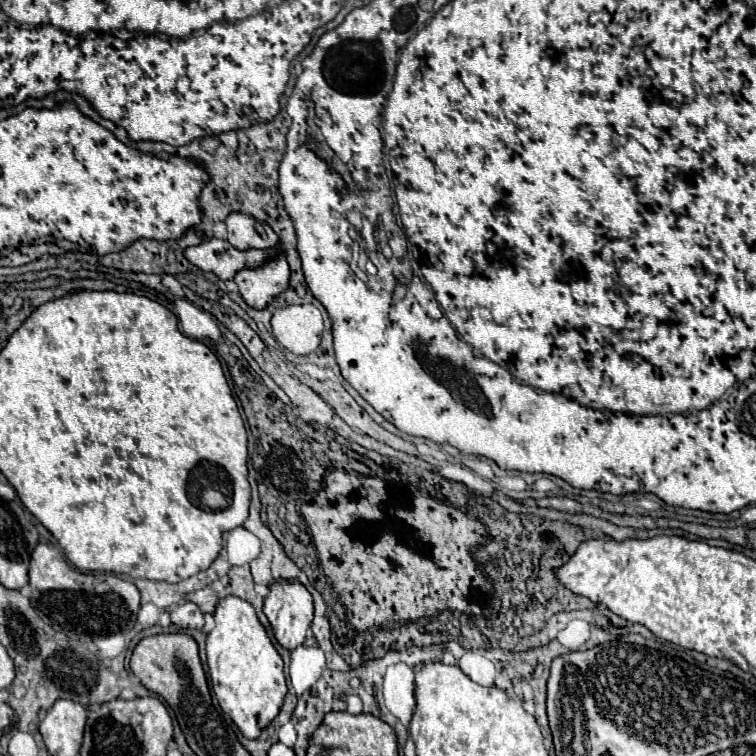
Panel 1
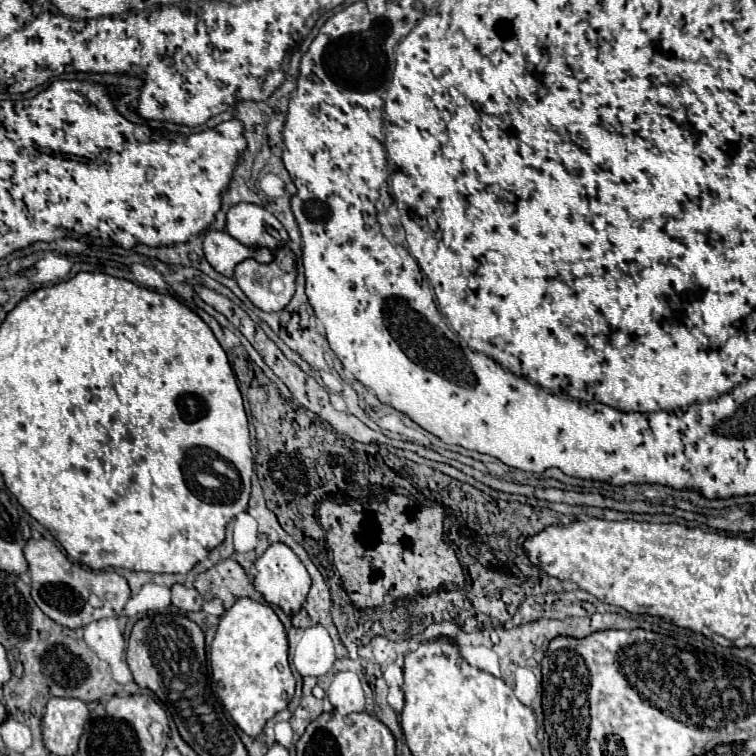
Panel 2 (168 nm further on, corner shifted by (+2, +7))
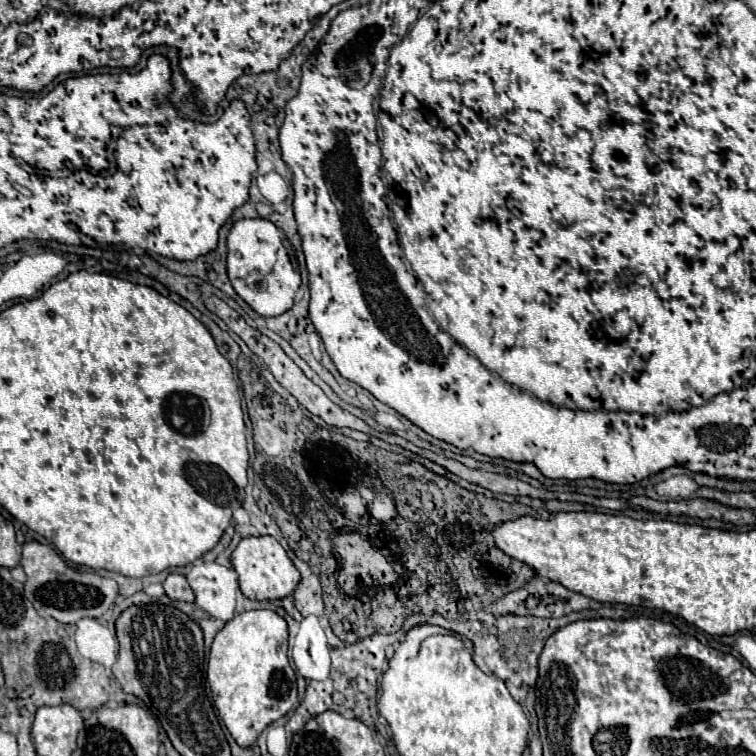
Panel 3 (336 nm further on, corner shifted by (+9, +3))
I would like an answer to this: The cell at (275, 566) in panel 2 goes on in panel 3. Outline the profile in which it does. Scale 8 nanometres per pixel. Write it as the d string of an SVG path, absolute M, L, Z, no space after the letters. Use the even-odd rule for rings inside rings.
M271 536L243 538L231 554L231 566L239 574L241 592L249 600L277 600L277 598L291 596L301 578L299 570L293 566L291 558L283 550L283 546Z

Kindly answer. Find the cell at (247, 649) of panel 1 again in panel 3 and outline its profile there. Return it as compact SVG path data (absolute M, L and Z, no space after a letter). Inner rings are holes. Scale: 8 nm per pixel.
M249 610L243 614L237 614L233 620L229 620L223 630L217 632L211 652L208 657L206 681L211 686L211 694L215 700L215 706L235 738L235 742L241 748L249 748L255 744L259 734L275 720L283 718L295 704L297 704L297 680L295 672L289 666L287 660L287 622L283 616L279 616L273 610Z

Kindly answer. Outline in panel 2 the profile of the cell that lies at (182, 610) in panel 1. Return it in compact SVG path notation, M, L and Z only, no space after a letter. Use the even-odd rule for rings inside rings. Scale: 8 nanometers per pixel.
M174 584L172 586L172 604L182 612L198 612L204 604L204 598L192 586Z

